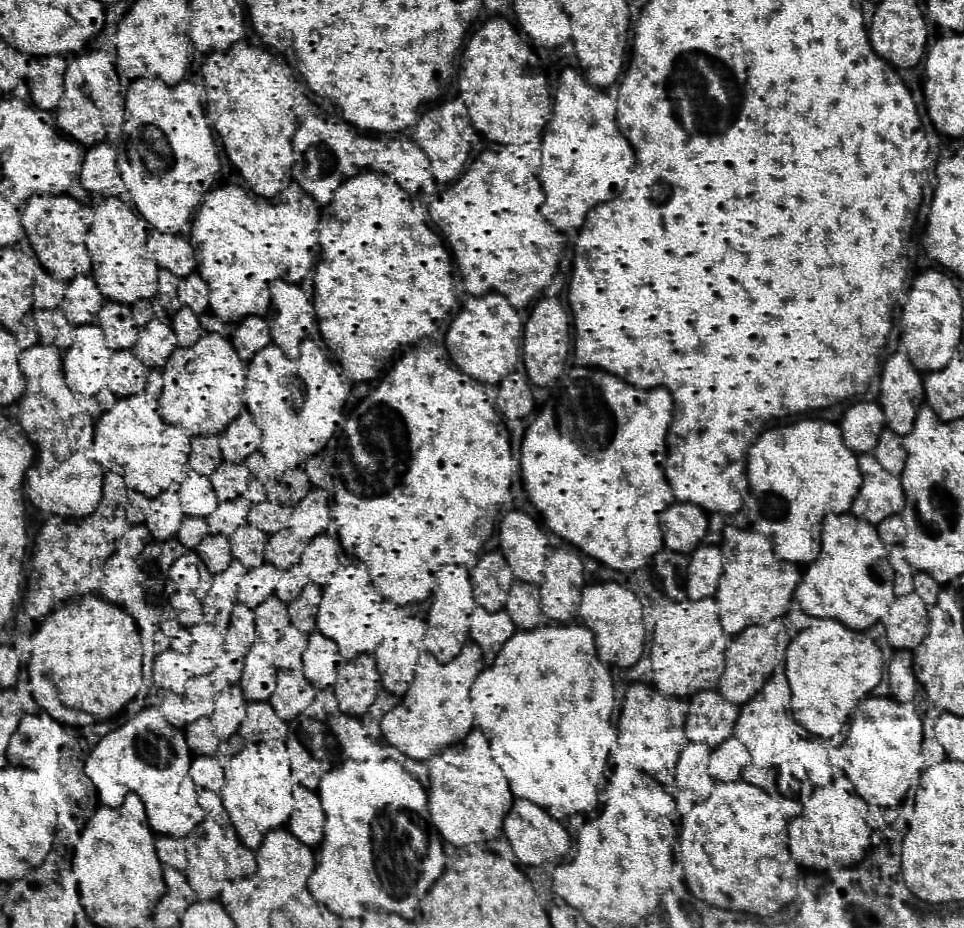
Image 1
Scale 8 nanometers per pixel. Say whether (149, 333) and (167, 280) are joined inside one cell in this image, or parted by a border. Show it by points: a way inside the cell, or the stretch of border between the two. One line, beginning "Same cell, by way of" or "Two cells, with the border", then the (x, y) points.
Two cells, with the border (153, 317), (155, 319), (160, 319), (161, 321), (163, 321), (163, 323), (170, 324)

